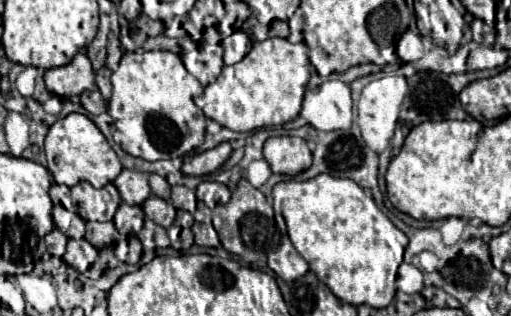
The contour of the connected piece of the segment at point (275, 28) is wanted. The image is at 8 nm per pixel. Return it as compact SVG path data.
M275 20L270 24L269 36L272 38L286 38L290 35L288 21Z

